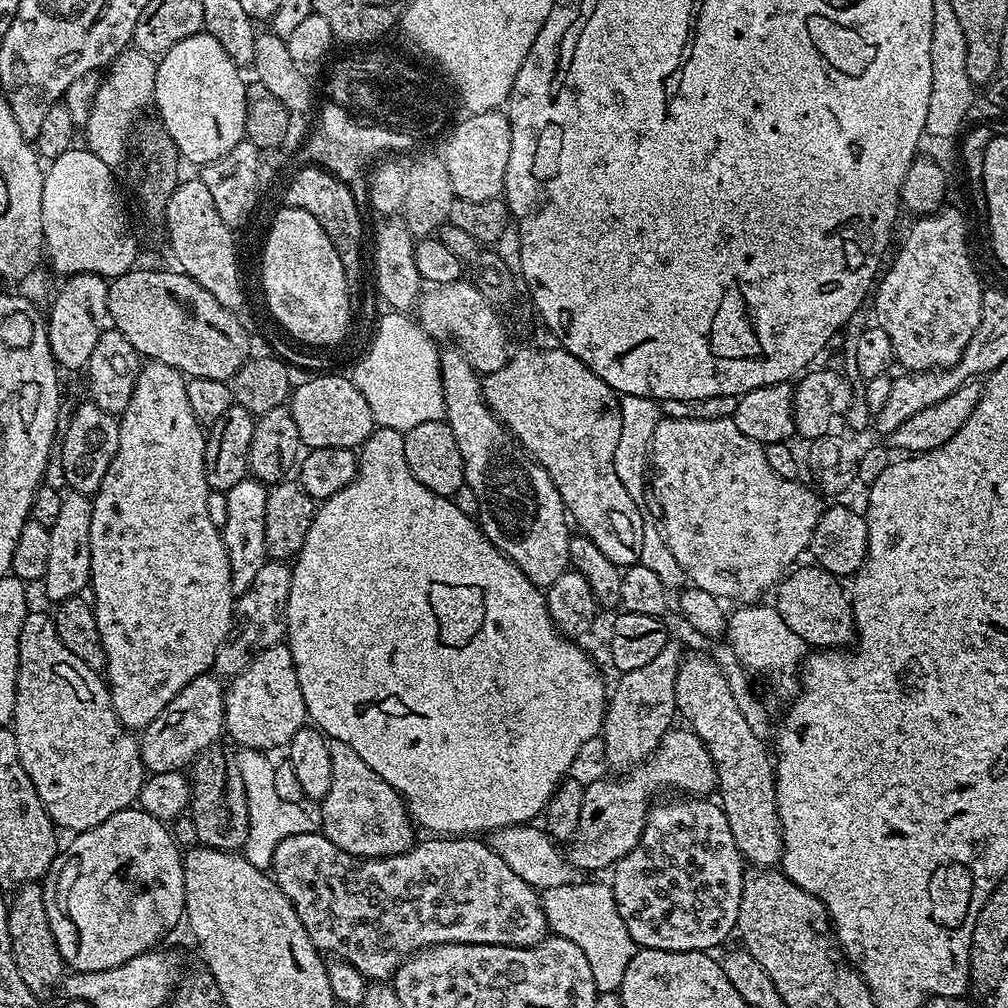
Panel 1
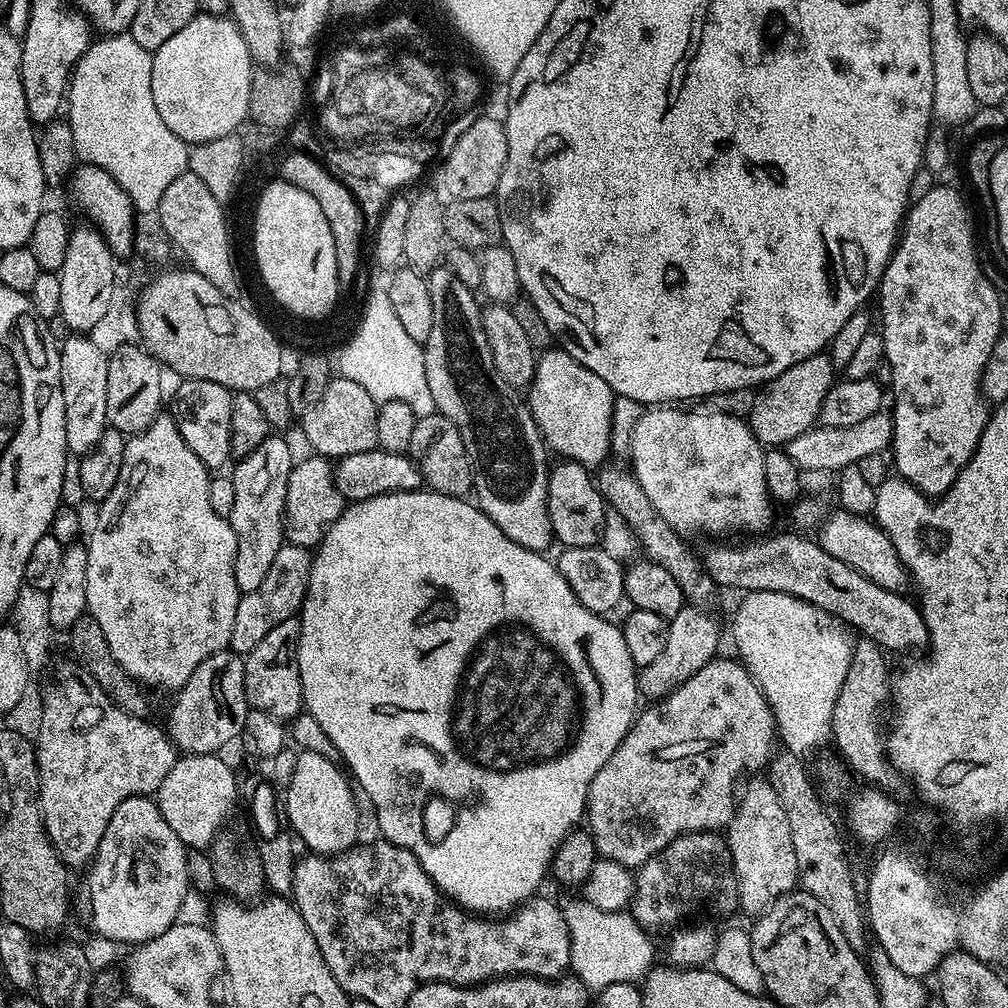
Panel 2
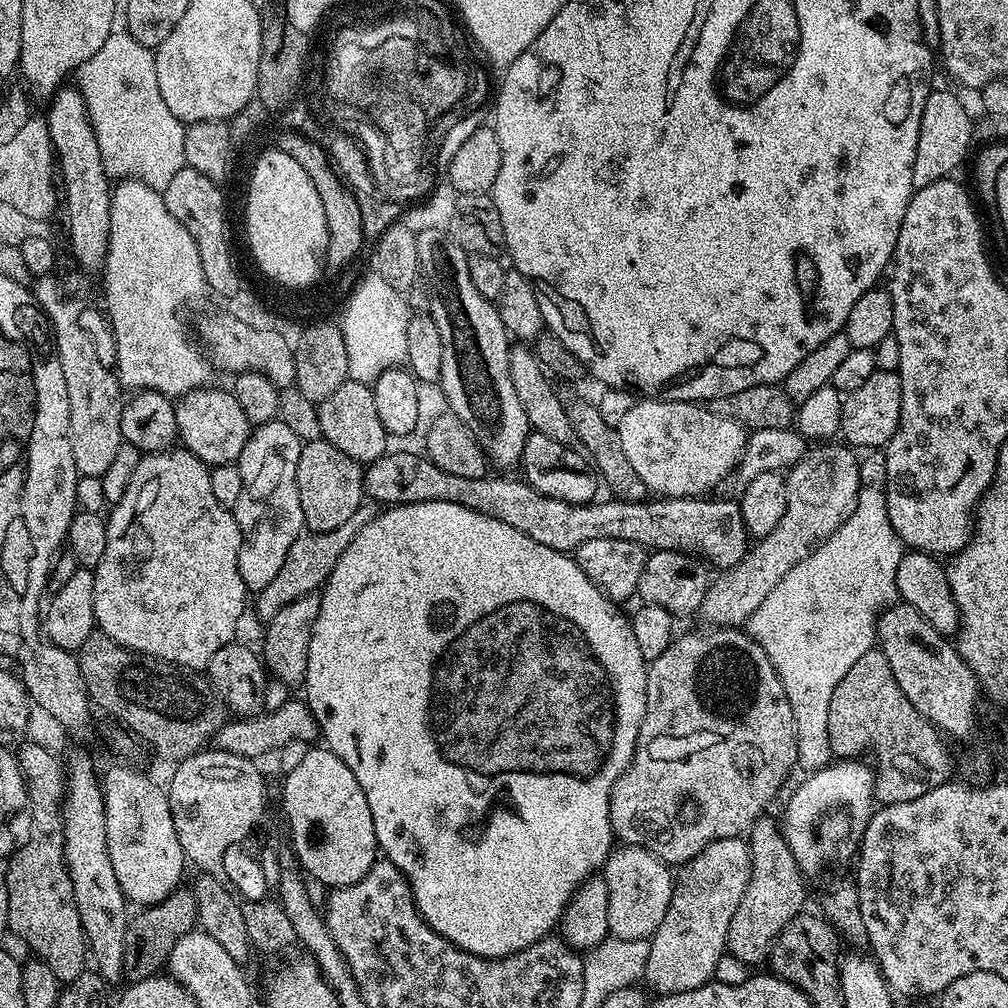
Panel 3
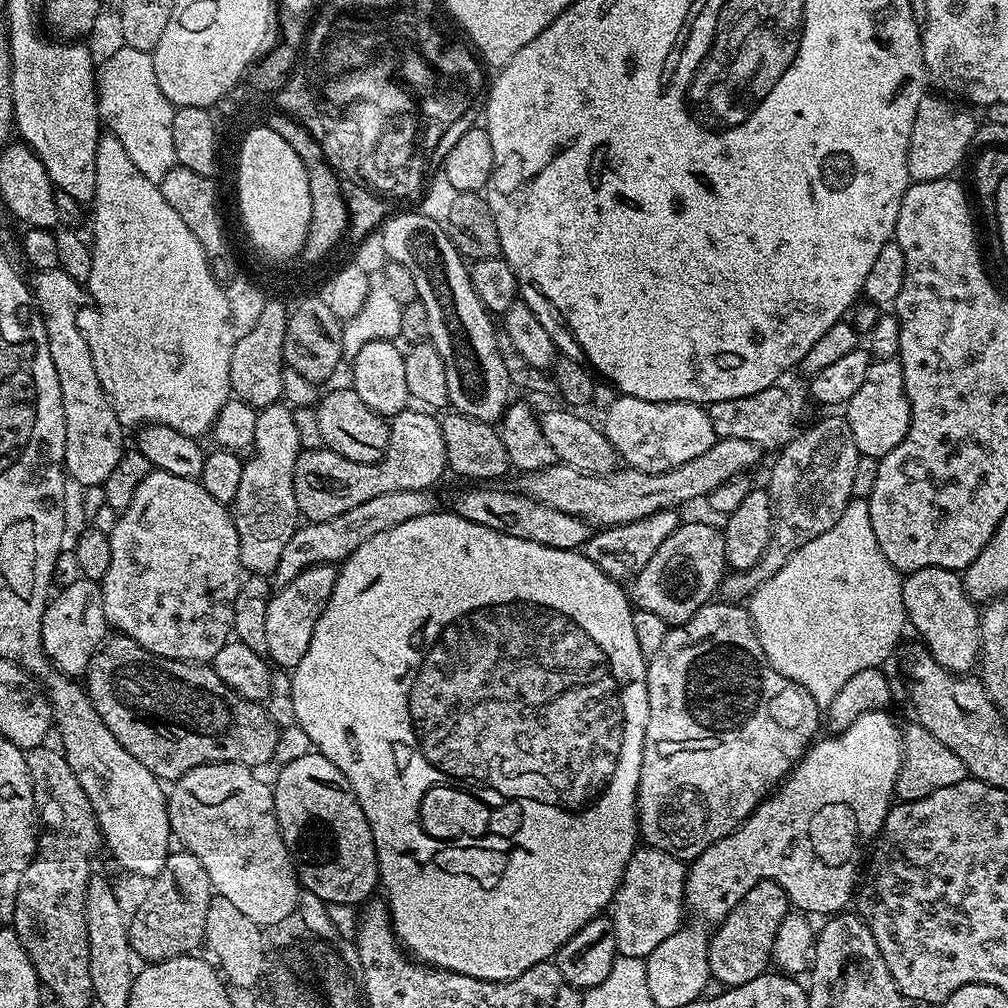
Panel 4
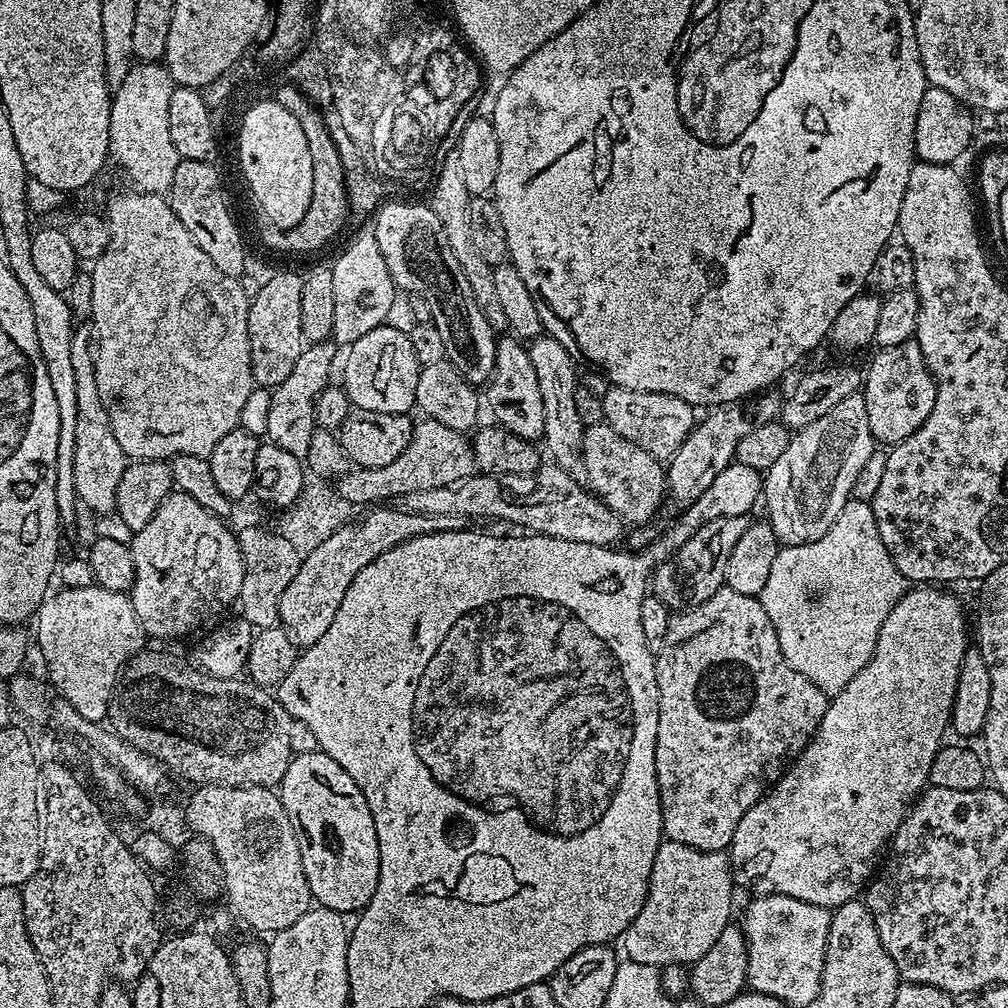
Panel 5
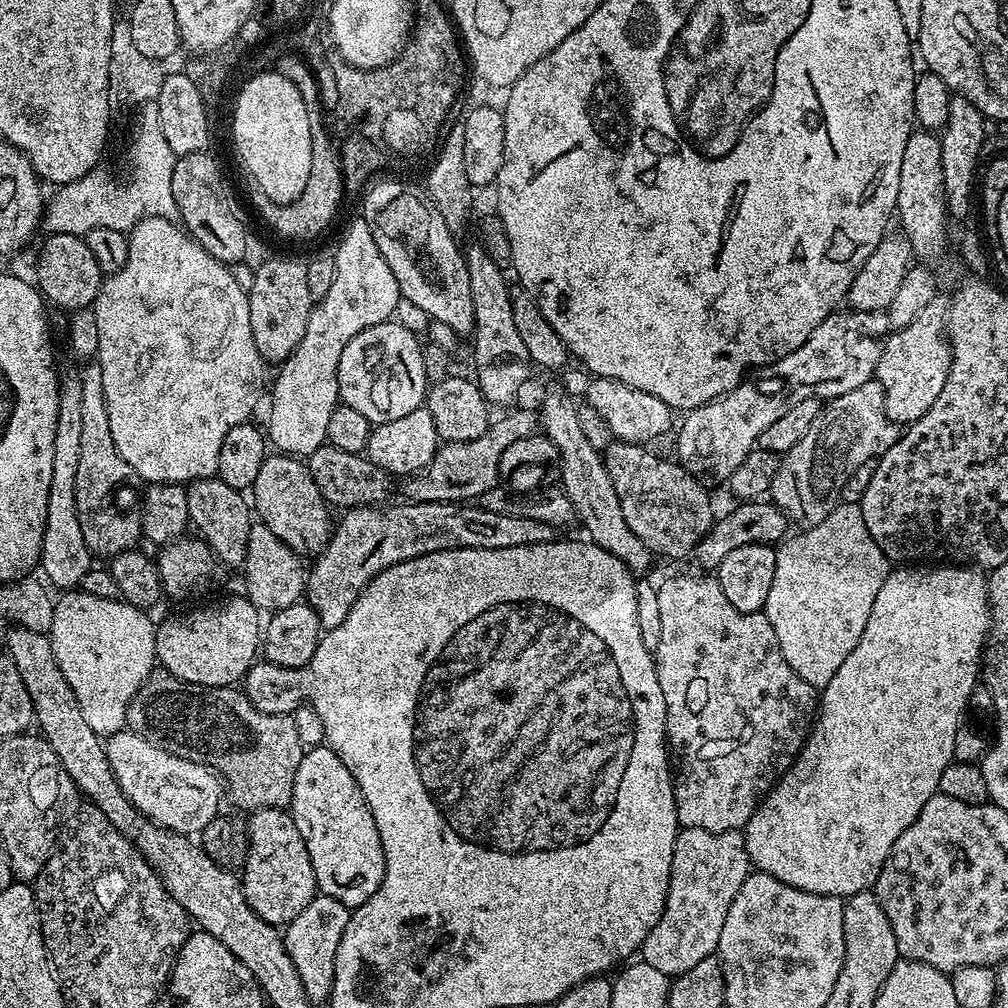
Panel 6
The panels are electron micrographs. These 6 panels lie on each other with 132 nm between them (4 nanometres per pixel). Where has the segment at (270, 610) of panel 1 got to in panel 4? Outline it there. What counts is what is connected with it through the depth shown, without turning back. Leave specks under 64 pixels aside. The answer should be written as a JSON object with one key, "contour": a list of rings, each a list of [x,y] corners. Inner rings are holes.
{"contour":[[[394,490],[390,494],[378,494],[378,498],[370,498],[370,502],[354,506],[354,510],[346,510],[346,514],[338,514],[338,518],[317,524],[308,522],[297,527],[290,542],[286,542],[282,549],[282,558],[278,558],[275,583],[281,586],[294,582],[294,578],[315,564],[339,565],[350,554],[354,554],[362,542],[370,542],[374,534],[382,534],[394,526],[402,526],[402,522],[410,522],[410,518],[422,518],[422,514],[437,511],[436,494],[432,490]]]}

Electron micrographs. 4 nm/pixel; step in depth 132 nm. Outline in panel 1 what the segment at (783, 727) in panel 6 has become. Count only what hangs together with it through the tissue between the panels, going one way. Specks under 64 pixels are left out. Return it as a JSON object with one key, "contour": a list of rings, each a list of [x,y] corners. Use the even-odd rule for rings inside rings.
{"contour":[[[680,726],[675,730],[669,730],[664,735],[663,741],[659,748],[648,757],[644,763],[632,769],[630,774],[620,774],[616,780],[596,780],[590,783],[584,789],[584,801],[582,802],[582,818],[575,836],[566,844],[566,857],[571,864],[580,869],[585,874],[591,872],[600,872],[611,869],[626,854],[630,854],[630,850],[634,850],[634,846],[640,844],[640,835],[646,826],[646,818],[648,817],[648,809],[654,803],[655,794],[659,788],[677,788],[677,793],[687,794],[692,798],[704,798],[709,795],[708,791],[716,788],[716,767],[710,758],[710,754],[706,750],[703,740],[699,740],[695,732],[687,727]]]}

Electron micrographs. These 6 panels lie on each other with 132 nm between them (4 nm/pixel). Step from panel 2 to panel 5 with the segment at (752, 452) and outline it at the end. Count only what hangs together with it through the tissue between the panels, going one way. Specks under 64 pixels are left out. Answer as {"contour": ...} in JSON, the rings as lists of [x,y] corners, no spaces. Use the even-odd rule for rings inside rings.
{"contour":[[[609,387],[609,392],[603,393],[604,419],[622,438],[642,446],[657,460],[667,461],[686,442],[692,433],[698,416],[695,416],[693,405],[686,403],[682,398],[670,394],[654,394],[642,390],[626,390],[625,388]]]}

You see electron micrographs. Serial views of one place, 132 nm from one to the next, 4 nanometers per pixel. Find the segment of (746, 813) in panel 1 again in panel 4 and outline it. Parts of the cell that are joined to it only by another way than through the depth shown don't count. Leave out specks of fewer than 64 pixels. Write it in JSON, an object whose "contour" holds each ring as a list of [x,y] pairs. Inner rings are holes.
{"contour":[[[757,879],[742,902],[738,902],[738,906],[734,906],[711,933],[708,941],[709,977],[718,979],[726,988],[737,988],[763,974],[772,958],[778,926],[782,926],[789,911],[790,896],[785,885],[775,880]]]}

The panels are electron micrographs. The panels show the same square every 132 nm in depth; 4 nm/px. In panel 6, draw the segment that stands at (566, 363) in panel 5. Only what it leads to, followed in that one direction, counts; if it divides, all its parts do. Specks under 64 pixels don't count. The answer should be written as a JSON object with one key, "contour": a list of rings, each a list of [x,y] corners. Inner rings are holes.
{"contour":[[[563,389],[550,391],[538,410],[538,424],[543,435],[548,436],[558,448],[560,486],[571,500],[579,523],[582,522],[591,543],[598,545],[622,561],[633,573],[640,574],[652,559],[644,542],[626,525],[622,506],[610,476],[605,470],[601,451],[592,446],[579,427],[577,403]]]}

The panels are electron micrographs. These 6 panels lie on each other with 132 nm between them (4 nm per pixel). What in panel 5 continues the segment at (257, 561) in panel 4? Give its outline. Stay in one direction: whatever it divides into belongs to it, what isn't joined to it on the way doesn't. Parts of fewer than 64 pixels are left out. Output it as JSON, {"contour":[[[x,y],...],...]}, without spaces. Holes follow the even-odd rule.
{"contour":[[[316,342],[305,347],[298,362],[294,362],[294,370],[290,370],[286,382],[271,389],[267,439],[271,443],[282,446],[282,450],[290,450],[290,454],[301,458],[307,457],[310,450],[310,434],[317,429],[314,414],[316,399],[321,390],[329,387],[330,384],[328,367],[336,356],[335,350],[330,345],[331,343],[328,342]]]}

